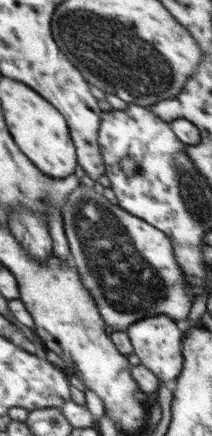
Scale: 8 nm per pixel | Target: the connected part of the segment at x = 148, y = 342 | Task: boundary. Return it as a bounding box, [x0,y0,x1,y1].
[126,315,183,382]

